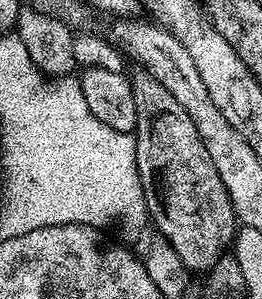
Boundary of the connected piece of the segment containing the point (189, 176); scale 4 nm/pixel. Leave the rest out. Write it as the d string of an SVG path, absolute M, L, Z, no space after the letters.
M138 70L128 80L129 94L134 100L134 119L132 121L135 140L136 168L139 170L140 182L143 184L143 197L146 199L146 214L149 223L158 227L157 235L162 237L179 254L181 262L191 273L205 274L214 268L221 256L231 251L236 239L236 217L232 198L216 174L216 165L196 130L196 122L188 118L184 106L172 98L172 93L164 90L160 82L145 70Z

